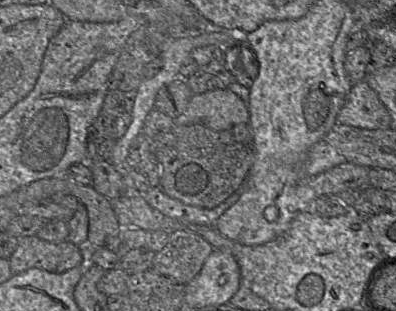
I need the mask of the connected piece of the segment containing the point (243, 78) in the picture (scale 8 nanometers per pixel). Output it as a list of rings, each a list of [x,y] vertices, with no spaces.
[[[241,40],[226,47],[226,65],[236,81],[246,88],[251,88],[259,73],[259,62],[254,50],[246,40]]]

